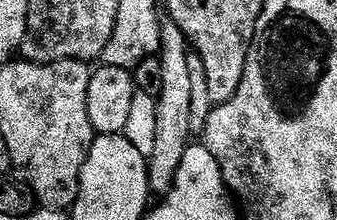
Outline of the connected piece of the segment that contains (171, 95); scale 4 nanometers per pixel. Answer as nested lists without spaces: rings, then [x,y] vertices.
[[[171,21],[160,24],[161,49],[159,58],[163,65],[163,89],[157,98],[155,109],[155,145],[147,156],[149,165],[149,189],[154,196],[163,197],[173,188],[175,173],[183,153],[187,153],[191,142],[191,85],[187,66],[190,46],[185,34]]]

